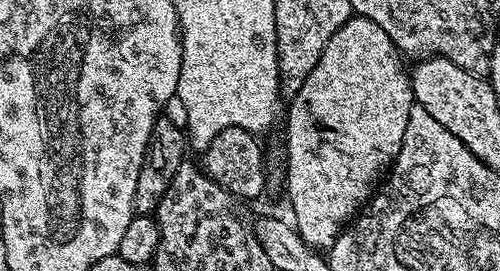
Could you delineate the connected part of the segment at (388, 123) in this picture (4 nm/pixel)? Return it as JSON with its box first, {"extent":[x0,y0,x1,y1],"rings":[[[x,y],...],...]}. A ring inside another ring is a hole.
{"extent":[283,16,415,252],"rings":[[[354,16],[345,21],[343,28],[339,28],[331,40],[327,40],[327,48],[323,48],[319,64],[311,68],[311,76],[303,80],[303,88],[299,88],[297,95],[288,103],[283,157],[289,202],[293,205],[292,221],[302,240],[314,251],[327,252],[333,247],[345,227],[372,199],[383,175],[399,156],[407,132],[407,120],[415,104],[413,83],[407,66],[405,70],[401,61],[401,51],[391,36],[375,24],[375,20]]]}

